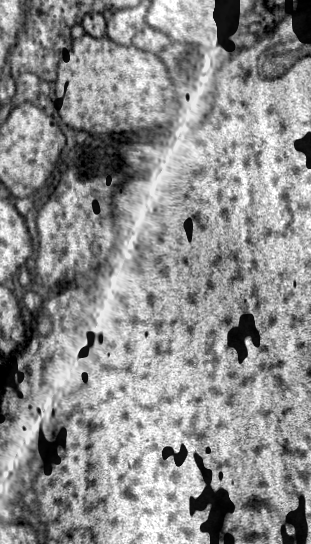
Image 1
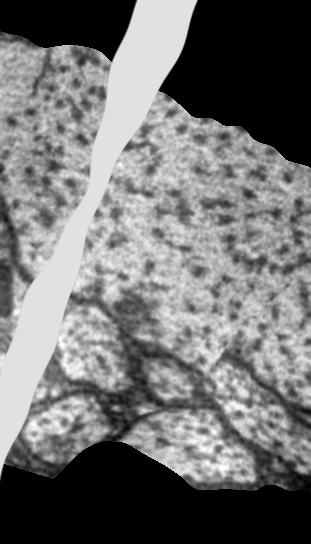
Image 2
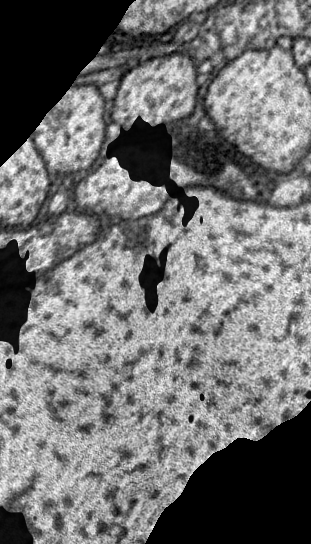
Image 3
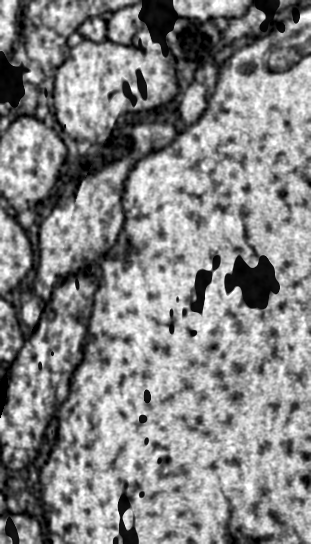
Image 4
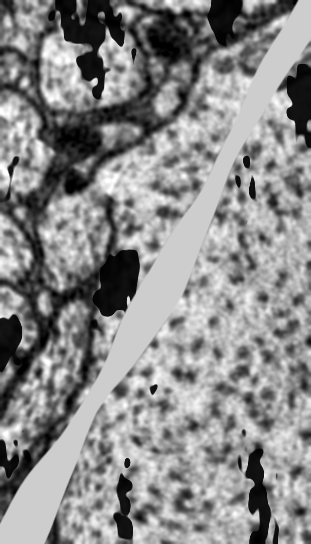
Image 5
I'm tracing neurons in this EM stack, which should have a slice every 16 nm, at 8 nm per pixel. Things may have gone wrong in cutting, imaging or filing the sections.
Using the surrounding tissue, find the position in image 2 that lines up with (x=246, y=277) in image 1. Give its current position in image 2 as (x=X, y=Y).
(x=186, y=206)

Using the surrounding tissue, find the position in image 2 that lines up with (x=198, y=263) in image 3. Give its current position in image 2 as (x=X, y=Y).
(x=118, y=240)

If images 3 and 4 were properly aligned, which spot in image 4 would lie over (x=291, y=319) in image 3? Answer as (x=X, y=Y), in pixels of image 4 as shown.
(x=282, y=196)

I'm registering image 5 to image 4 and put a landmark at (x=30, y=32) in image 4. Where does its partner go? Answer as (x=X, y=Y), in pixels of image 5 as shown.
(x=16, y=0)

